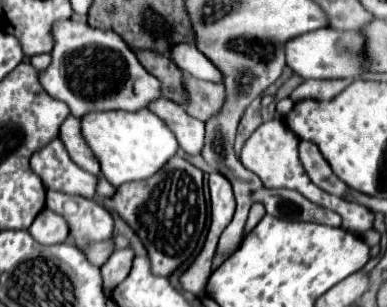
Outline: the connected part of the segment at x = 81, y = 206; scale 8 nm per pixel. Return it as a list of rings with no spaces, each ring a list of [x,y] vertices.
[[[49,190],[47,208],[67,220],[71,240],[79,250],[93,242],[105,242],[113,234],[113,216],[95,200]]]

